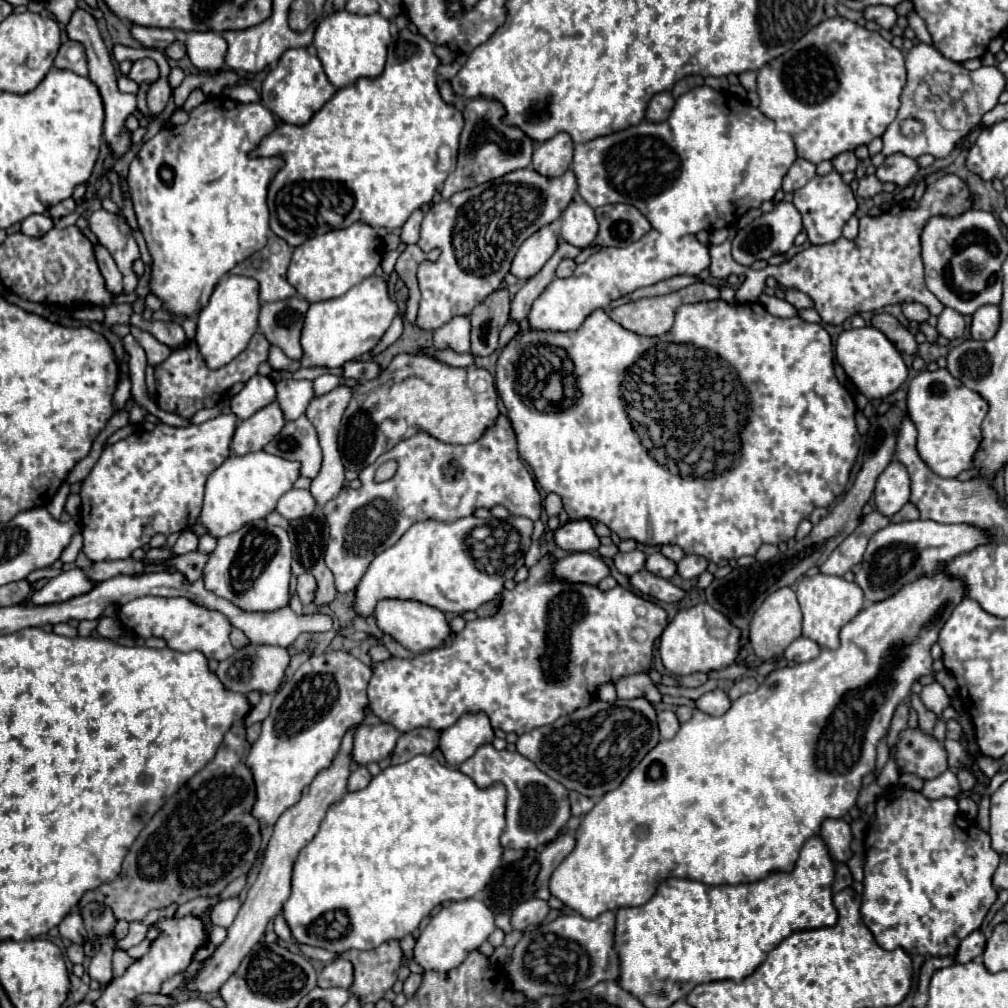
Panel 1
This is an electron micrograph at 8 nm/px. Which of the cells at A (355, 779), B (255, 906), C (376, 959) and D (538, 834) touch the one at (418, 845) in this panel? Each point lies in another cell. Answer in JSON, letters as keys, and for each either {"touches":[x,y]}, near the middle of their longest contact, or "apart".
{"A":{"touches":[361,788]},"B":{"touches":[303,846]},"C":{"touches":[371,948]},"D":{"touches":[488,788]}}

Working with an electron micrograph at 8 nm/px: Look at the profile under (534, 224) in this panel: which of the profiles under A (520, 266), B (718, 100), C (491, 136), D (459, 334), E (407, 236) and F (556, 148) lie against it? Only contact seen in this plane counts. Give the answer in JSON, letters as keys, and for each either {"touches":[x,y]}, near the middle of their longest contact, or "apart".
{"A":{"touches":[524,240]},"B":{"touches":[575,181]},"C":{"touches":[484,182]},"D":{"touches":[450,320]},"E":{"touches":[420,227]},"F":{"touches":[547,176]}}

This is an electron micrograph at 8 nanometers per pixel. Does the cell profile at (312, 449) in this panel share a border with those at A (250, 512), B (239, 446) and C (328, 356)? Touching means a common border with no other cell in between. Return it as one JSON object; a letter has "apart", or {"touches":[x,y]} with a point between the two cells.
{"A":{"touches":[284,459]},"B":{"touches":[275,436]},"C":"apart"}

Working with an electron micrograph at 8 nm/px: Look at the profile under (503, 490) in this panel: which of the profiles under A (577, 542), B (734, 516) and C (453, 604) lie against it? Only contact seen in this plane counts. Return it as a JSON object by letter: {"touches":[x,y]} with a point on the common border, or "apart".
{"A":"apart","B":{"touches":[515,439]},"C":{"touches":[403,534]}}

